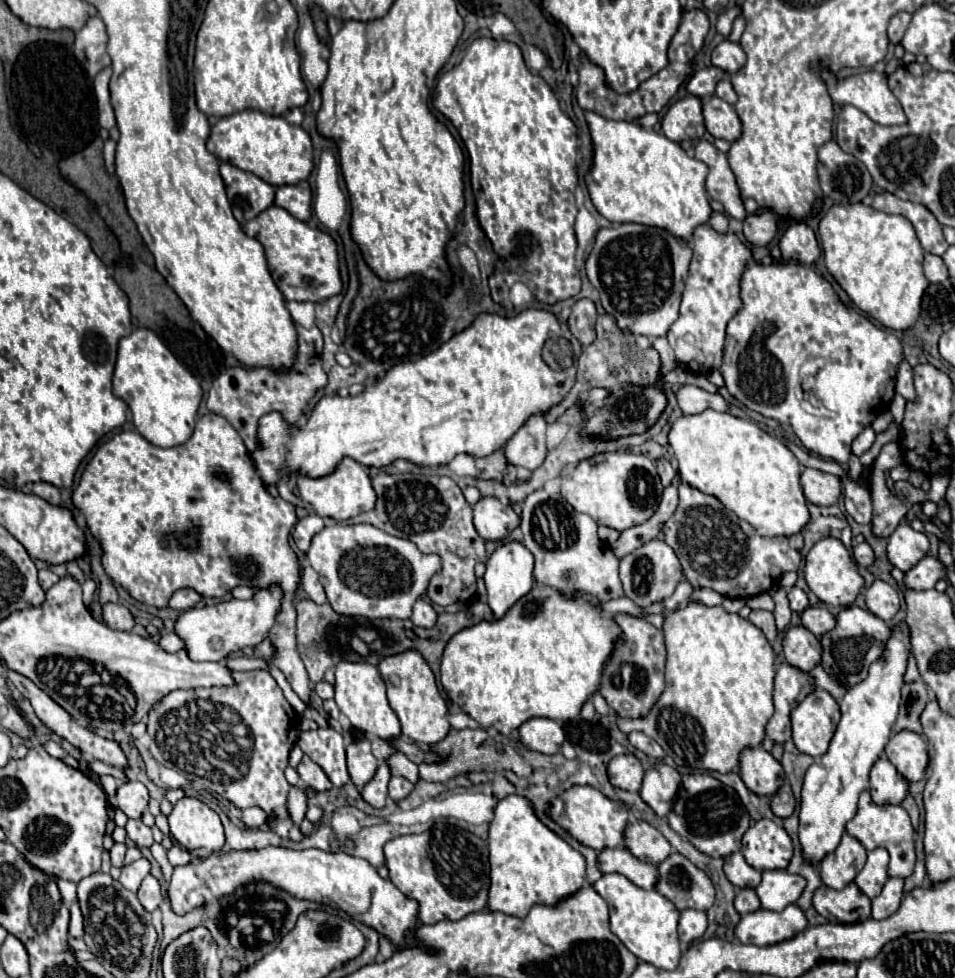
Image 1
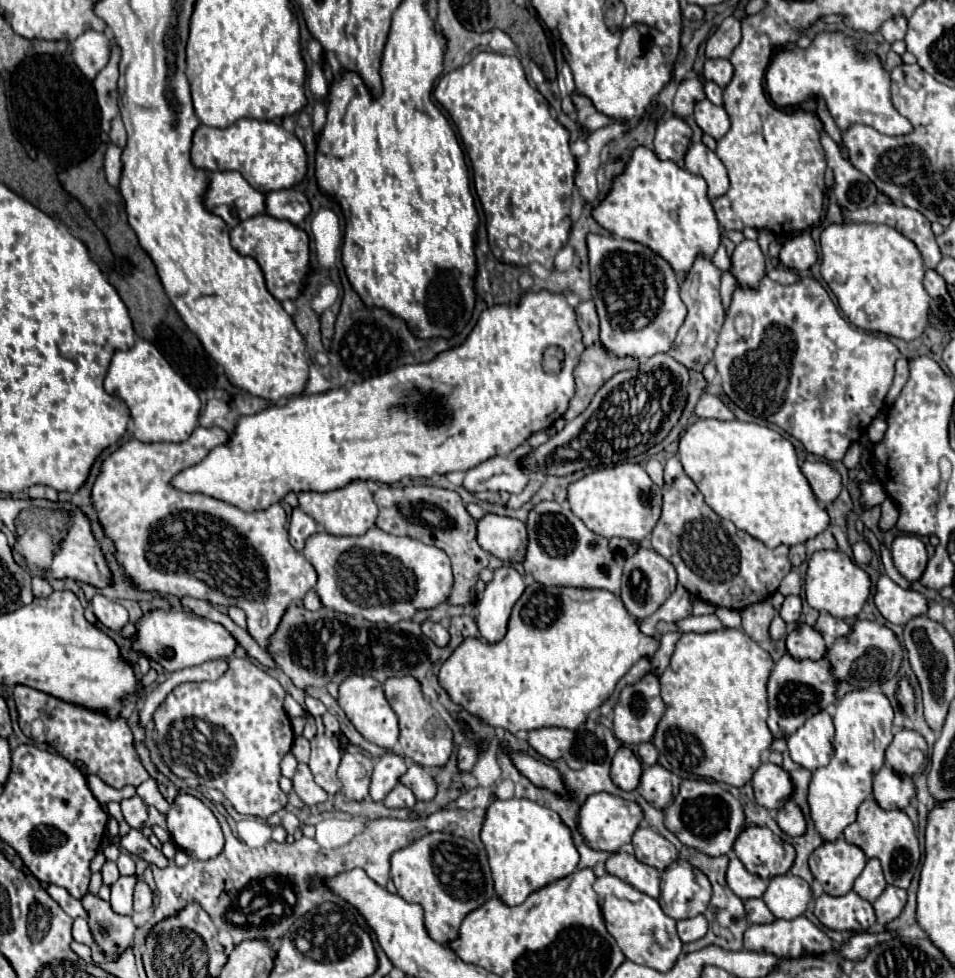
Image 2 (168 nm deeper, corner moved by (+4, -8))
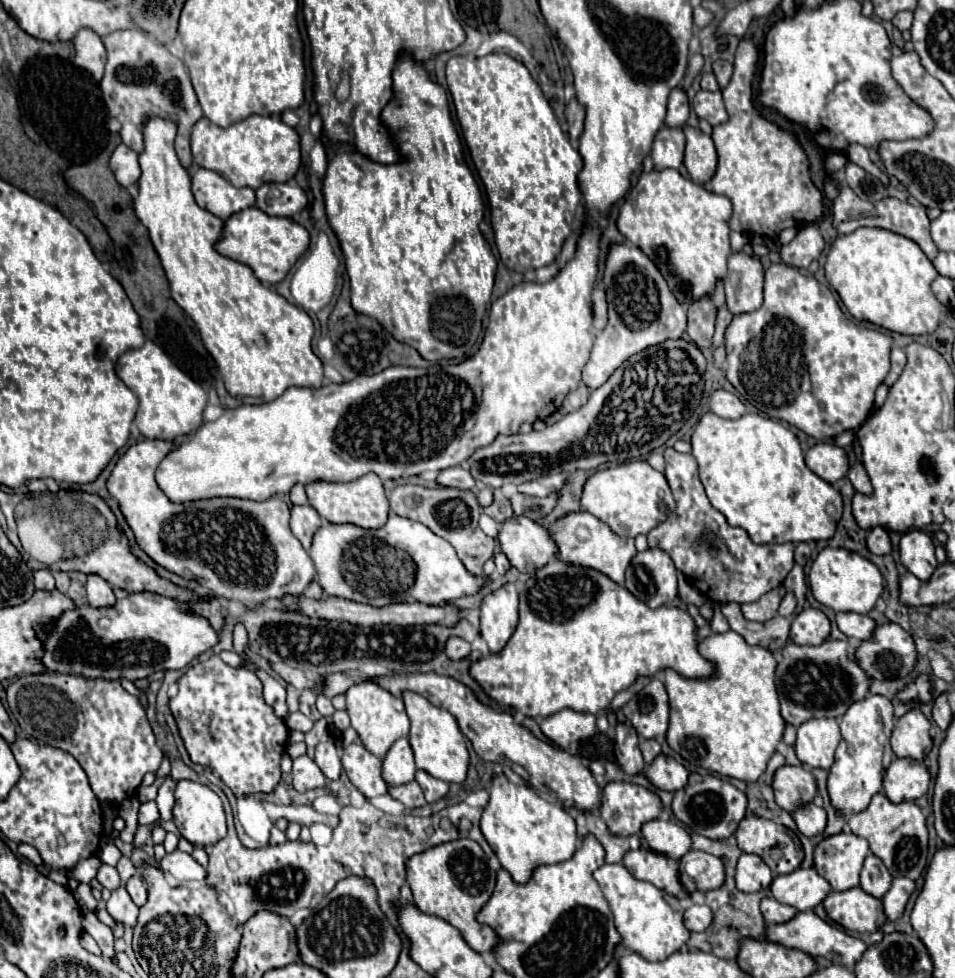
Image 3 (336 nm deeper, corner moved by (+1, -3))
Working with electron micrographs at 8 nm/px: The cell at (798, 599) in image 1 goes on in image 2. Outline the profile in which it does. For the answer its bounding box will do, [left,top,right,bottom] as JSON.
[779,596,801,622]

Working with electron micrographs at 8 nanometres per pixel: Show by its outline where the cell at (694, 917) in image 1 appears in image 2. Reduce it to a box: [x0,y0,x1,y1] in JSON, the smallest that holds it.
[677,914,707,942]

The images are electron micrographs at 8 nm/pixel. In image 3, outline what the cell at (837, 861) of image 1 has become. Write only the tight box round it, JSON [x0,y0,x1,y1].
[814,833,868,891]

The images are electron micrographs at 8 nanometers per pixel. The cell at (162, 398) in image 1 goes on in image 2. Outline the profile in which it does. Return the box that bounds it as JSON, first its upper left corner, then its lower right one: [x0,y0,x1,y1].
[105,340,201,442]

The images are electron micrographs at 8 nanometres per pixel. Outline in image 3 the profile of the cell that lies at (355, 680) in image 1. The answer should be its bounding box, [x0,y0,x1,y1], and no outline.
[346,681,410,759]

